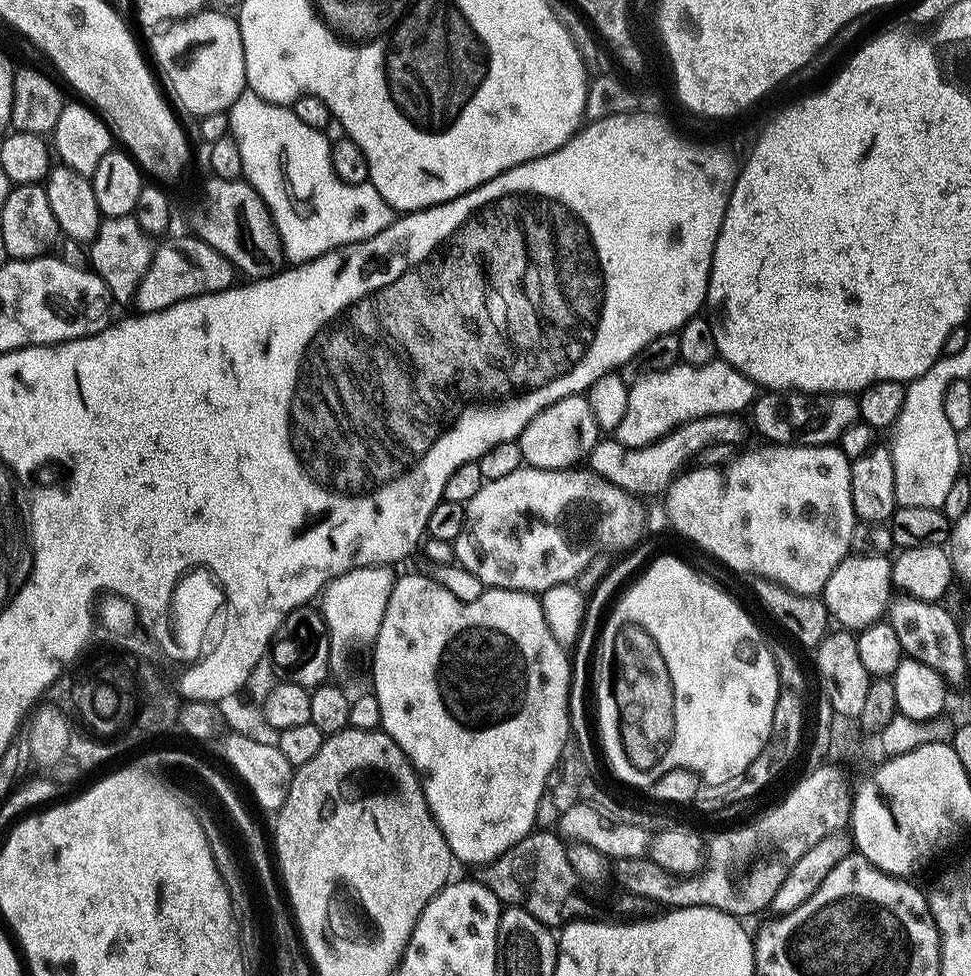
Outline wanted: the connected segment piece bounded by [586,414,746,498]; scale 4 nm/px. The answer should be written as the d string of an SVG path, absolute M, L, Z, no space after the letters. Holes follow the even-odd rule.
M733 414L691 420L681 428L667 432L662 439L641 448L628 448L615 438L604 438L592 448L592 452L586 457L586 464L603 480L609 480L614 486L618 486L624 492L631 492L637 498L656 495L659 497L661 494L667 493L668 487L674 483L676 477L710 446L715 444L743 445L746 424L745 421L743 424L740 419L739 415ZM691 460L693 461L691 462Z

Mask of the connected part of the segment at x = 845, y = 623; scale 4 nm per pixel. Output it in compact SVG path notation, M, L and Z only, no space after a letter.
M849 554L830 574L822 593L829 617L844 630L859 630L876 623L887 613L893 596L892 560L884 554Z

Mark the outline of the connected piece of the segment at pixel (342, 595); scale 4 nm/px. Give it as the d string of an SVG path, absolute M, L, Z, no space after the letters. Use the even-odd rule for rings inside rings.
M375 564L365 568L354 567L346 574L328 581L318 600L318 611L328 629L328 667L331 675L344 676L356 664L359 652L367 653L380 639L378 626L386 614L386 602L398 579L391 567ZM320 604L320 605L319 605Z

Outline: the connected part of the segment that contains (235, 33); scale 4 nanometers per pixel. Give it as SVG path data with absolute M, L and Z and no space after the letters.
M208 11L169 22L151 33L150 60L162 81L163 91L193 118L227 112L246 90L246 62L237 17Z

